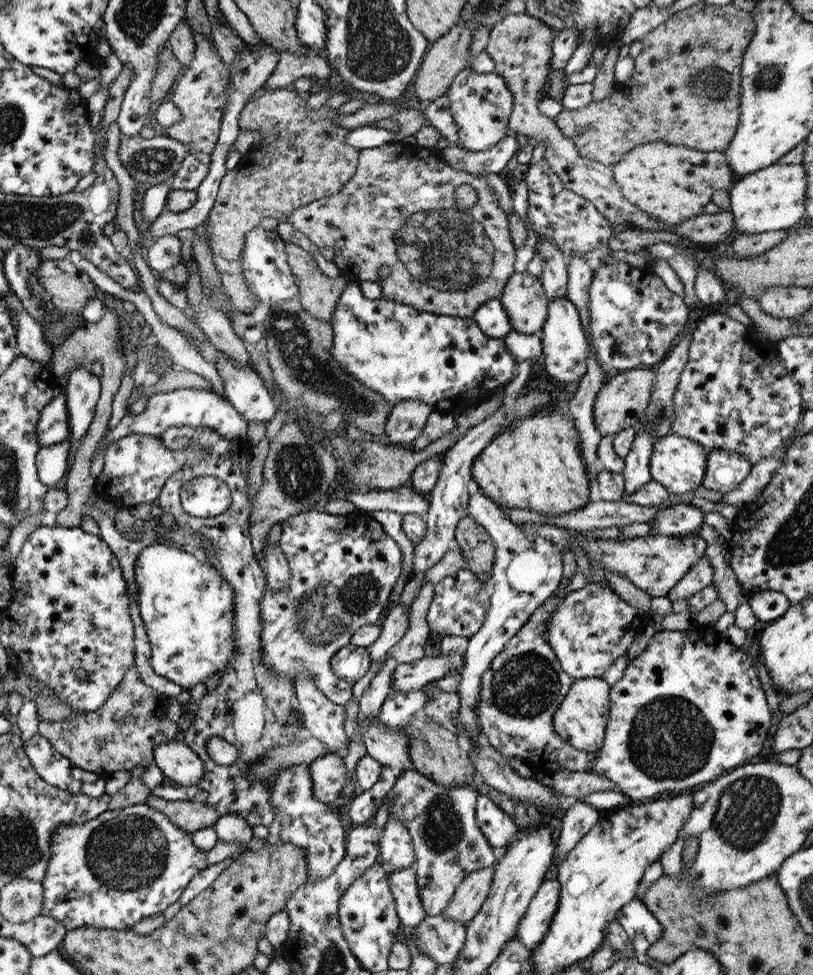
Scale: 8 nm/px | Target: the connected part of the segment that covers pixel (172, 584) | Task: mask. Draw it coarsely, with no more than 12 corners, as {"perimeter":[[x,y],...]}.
{"perimeter":[[199,551],[135,561],[149,664],[192,690],[235,657],[234,587]]}

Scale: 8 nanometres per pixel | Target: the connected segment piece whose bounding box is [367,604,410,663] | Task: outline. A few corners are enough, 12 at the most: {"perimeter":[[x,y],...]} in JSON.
{"perimeter":[[399,604],[367,648],[371,663],[385,659],[410,628],[410,608]]}

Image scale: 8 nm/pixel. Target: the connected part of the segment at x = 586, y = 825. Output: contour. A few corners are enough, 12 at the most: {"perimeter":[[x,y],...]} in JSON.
{"perimeter":[[576,803],[562,819],[554,856],[564,858],[601,811]]}

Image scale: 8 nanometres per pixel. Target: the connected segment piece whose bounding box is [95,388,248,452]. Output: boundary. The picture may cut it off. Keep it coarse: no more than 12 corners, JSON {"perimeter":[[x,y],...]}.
{"perimeter":[[212,390],[152,394],[126,412],[95,452],[132,434],[160,437],[173,426],[205,426],[227,439],[248,421]]}

